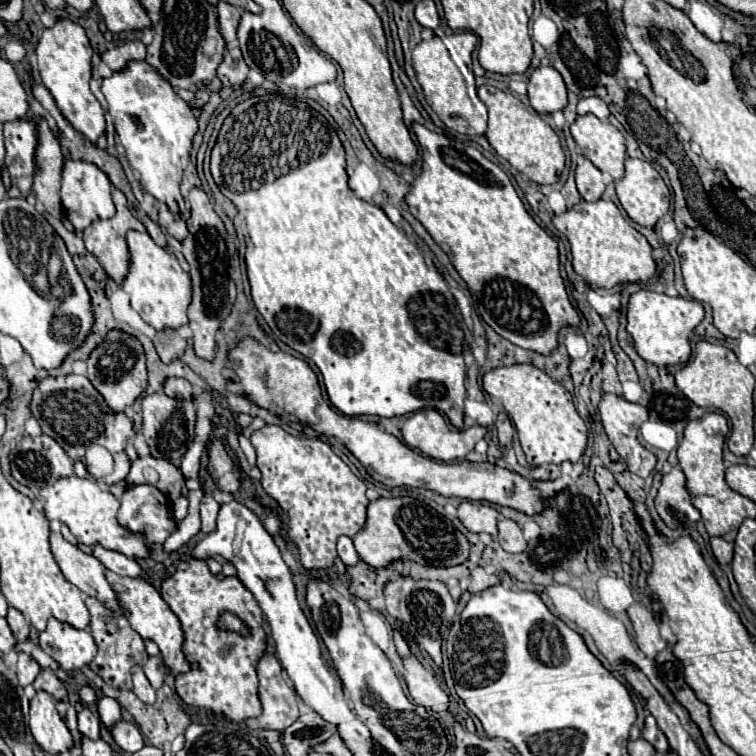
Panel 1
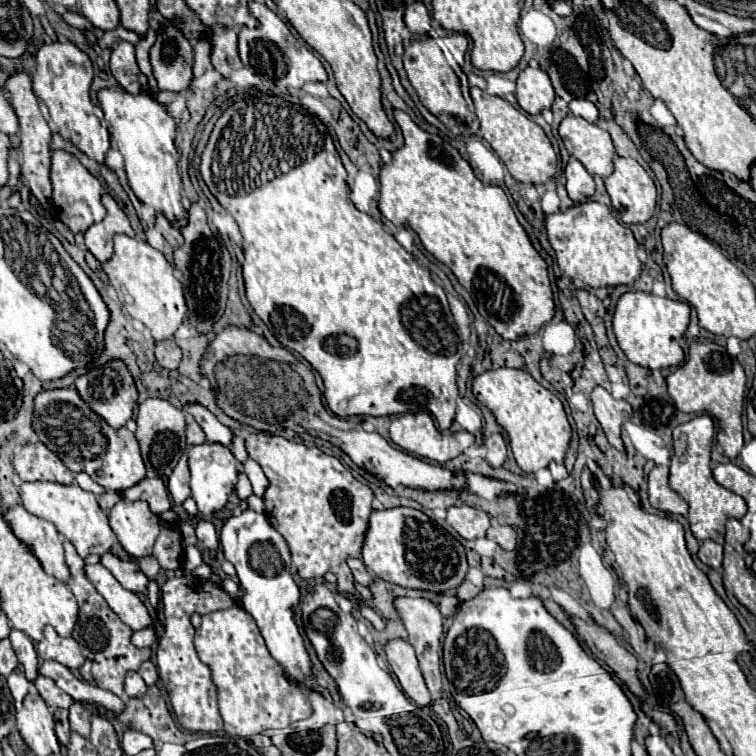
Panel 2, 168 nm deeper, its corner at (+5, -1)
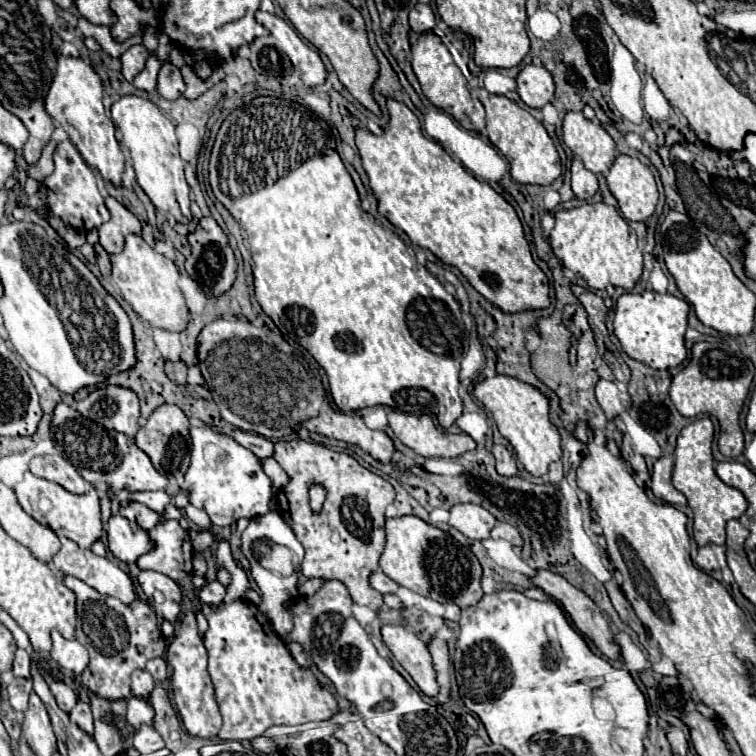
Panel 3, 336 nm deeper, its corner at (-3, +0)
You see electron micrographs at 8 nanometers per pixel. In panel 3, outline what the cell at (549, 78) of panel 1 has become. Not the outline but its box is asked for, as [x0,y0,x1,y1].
[516,66,554,108]

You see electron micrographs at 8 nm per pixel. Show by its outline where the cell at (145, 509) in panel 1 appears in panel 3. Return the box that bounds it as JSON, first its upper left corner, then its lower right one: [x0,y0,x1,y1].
[108,514,154,562]

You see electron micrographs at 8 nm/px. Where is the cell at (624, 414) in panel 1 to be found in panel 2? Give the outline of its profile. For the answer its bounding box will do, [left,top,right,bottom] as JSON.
[590,387,632,451]

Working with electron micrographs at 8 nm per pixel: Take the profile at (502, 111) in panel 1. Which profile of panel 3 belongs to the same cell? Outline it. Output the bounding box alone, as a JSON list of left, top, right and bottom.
[478,88,562,186]

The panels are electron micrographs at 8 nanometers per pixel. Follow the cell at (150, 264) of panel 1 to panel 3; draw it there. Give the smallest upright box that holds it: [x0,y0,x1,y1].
[112,234,190,332]

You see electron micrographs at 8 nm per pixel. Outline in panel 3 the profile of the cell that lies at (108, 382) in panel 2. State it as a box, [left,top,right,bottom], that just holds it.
[76,386,140,436]

